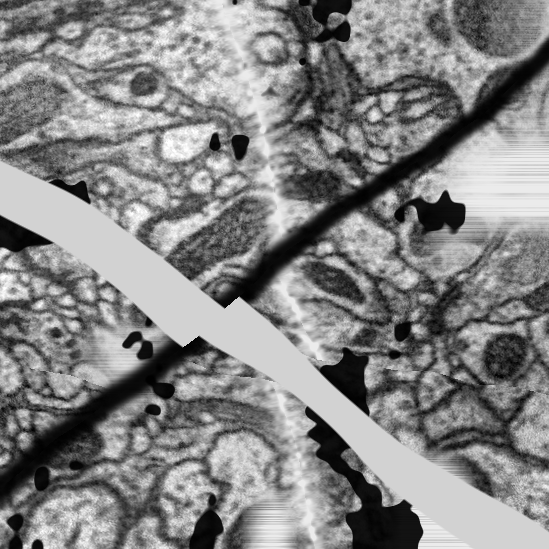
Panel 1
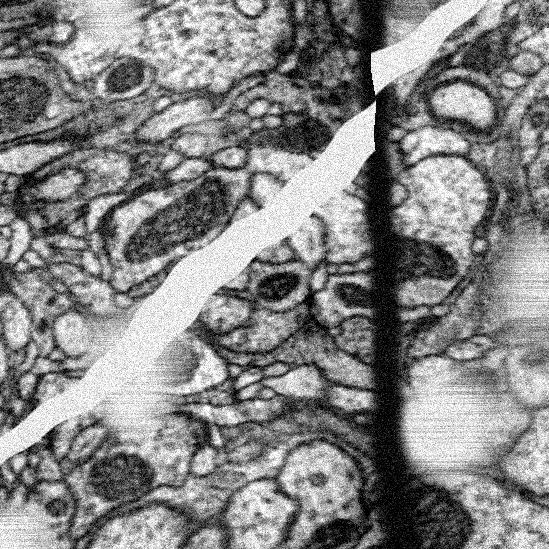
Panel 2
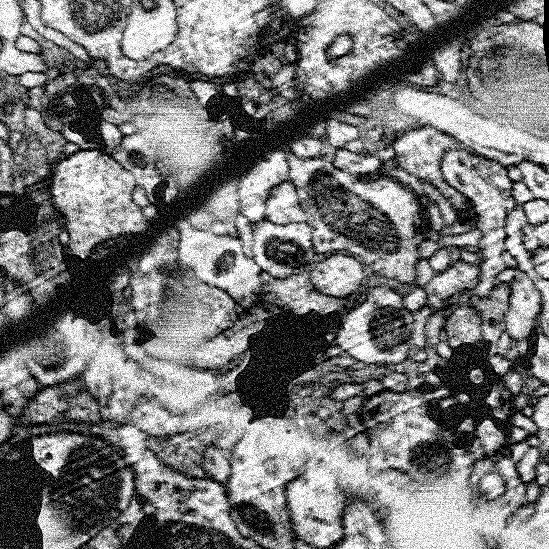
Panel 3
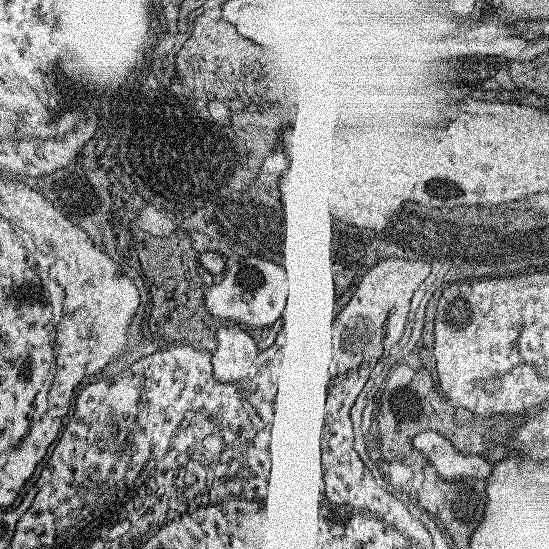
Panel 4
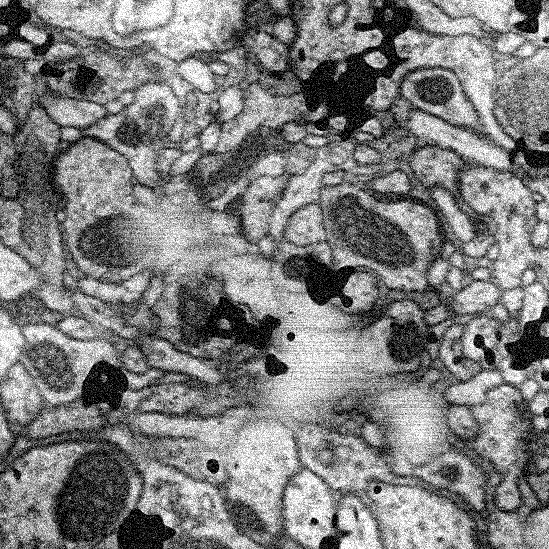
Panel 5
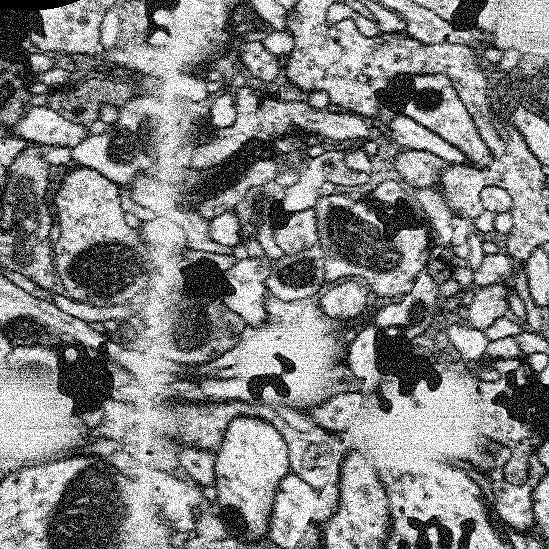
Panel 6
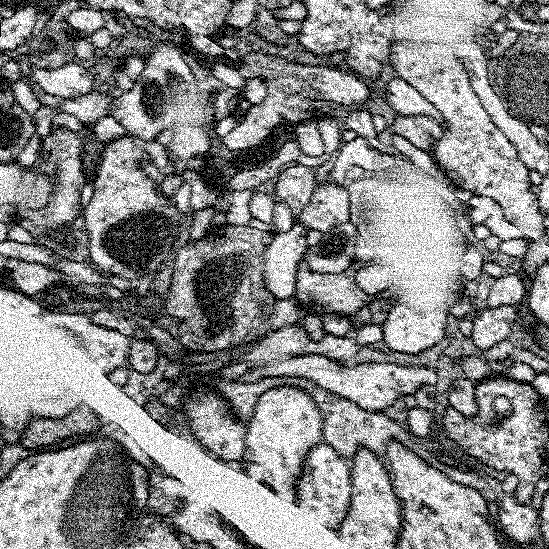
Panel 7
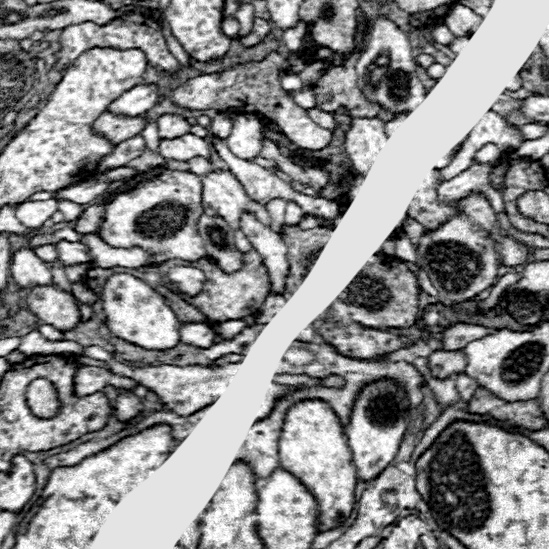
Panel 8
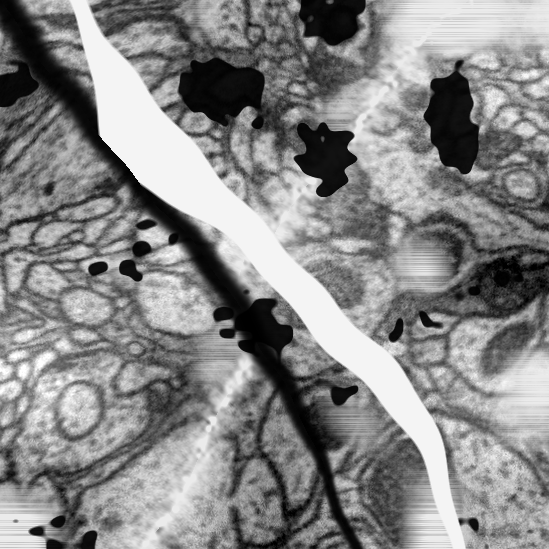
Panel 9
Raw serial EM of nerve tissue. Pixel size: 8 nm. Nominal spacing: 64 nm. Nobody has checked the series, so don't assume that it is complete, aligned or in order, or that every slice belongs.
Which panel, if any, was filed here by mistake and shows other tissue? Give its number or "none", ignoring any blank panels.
4

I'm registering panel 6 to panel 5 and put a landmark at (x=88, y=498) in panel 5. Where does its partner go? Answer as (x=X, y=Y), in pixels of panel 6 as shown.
(x=78, y=524)

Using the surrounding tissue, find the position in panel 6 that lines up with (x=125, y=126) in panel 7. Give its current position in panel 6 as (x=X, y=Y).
(x=91, y=162)

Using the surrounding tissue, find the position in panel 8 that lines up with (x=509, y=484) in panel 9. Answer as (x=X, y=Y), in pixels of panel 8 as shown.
(x=535, y=473)

